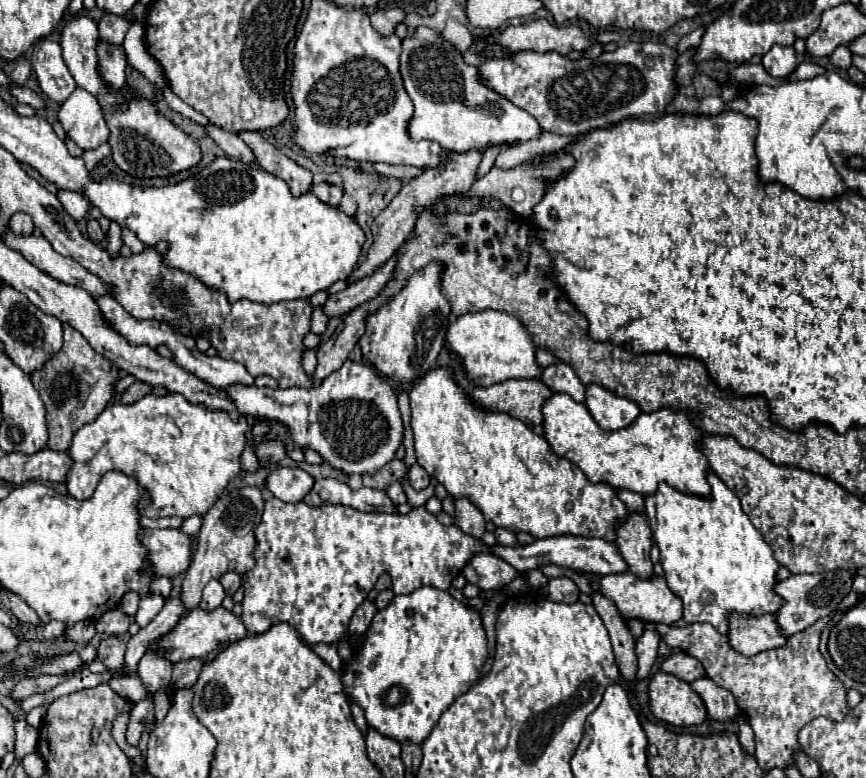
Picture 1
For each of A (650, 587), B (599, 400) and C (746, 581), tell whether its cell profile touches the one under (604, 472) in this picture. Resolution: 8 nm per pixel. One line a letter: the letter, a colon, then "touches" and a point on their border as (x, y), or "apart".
A: apart
B: touches (602, 427)
C: touches (685, 493)

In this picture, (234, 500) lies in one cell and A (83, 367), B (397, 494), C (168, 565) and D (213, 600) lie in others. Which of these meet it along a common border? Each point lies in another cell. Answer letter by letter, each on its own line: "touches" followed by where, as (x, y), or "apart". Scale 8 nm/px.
A: apart
B: apart
C: touches (190, 563)
D: touches (203, 588)

